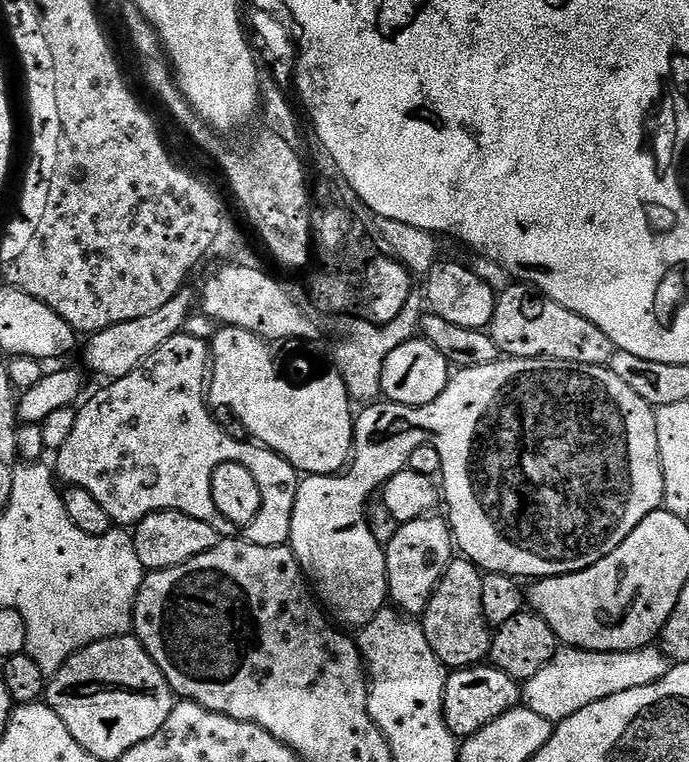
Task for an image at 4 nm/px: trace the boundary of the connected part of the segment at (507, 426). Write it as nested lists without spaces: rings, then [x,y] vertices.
[[[501,358],[495,360],[490,366],[474,366],[473,368],[459,369],[449,379],[446,390],[434,398],[434,402],[426,402],[426,406],[411,408],[405,404],[391,402],[372,402],[359,409],[354,420],[354,451],[352,459],[343,474],[334,476],[304,476],[298,486],[298,494],[294,498],[294,518],[290,522],[288,544],[300,563],[305,577],[310,581],[315,595],[322,601],[323,607],[341,625],[356,624],[362,626],[374,618],[381,608],[385,607],[388,600],[388,571],[384,557],[385,545],[374,538],[368,525],[368,505],[370,501],[383,489],[385,482],[394,478],[394,474],[403,472],[410,454],[423,444],[434,446],[442,458],[442,500],[448,503],[446,519],[452,529],[452,539],[455,547],[460,548],[465,557],[471,560],[477,568],[485,573],[501,572],[507,576],[525,578],[543,578],[546,576],[565,576],[571,572],[580,572],[583,568],[594,566],[606,554],[613,552],[646,518],[651,512],[657,511],[662,502],[665,503],[664,471],[658,450],[658,430],[656,429],[656,414],[651,404],[648,404],[626,382],[621,382],[607,366],[599,368],[589,364],[575,364],[561,360],[517,360],[515,358]]]

